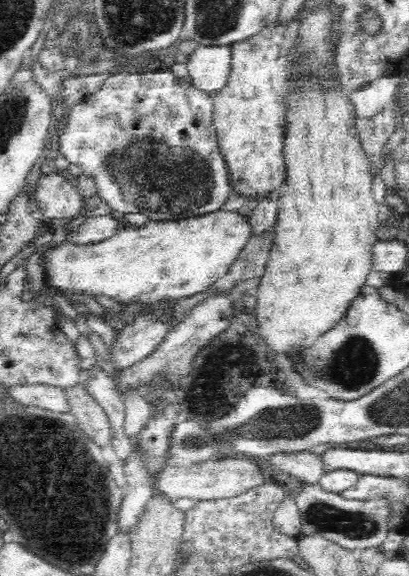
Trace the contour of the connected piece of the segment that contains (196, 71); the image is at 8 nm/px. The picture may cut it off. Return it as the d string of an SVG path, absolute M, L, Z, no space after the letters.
M200 45L190 55L183 67L191 78L194 88L211 95L226 84L231 69L230 50L232 50L231 45Z

